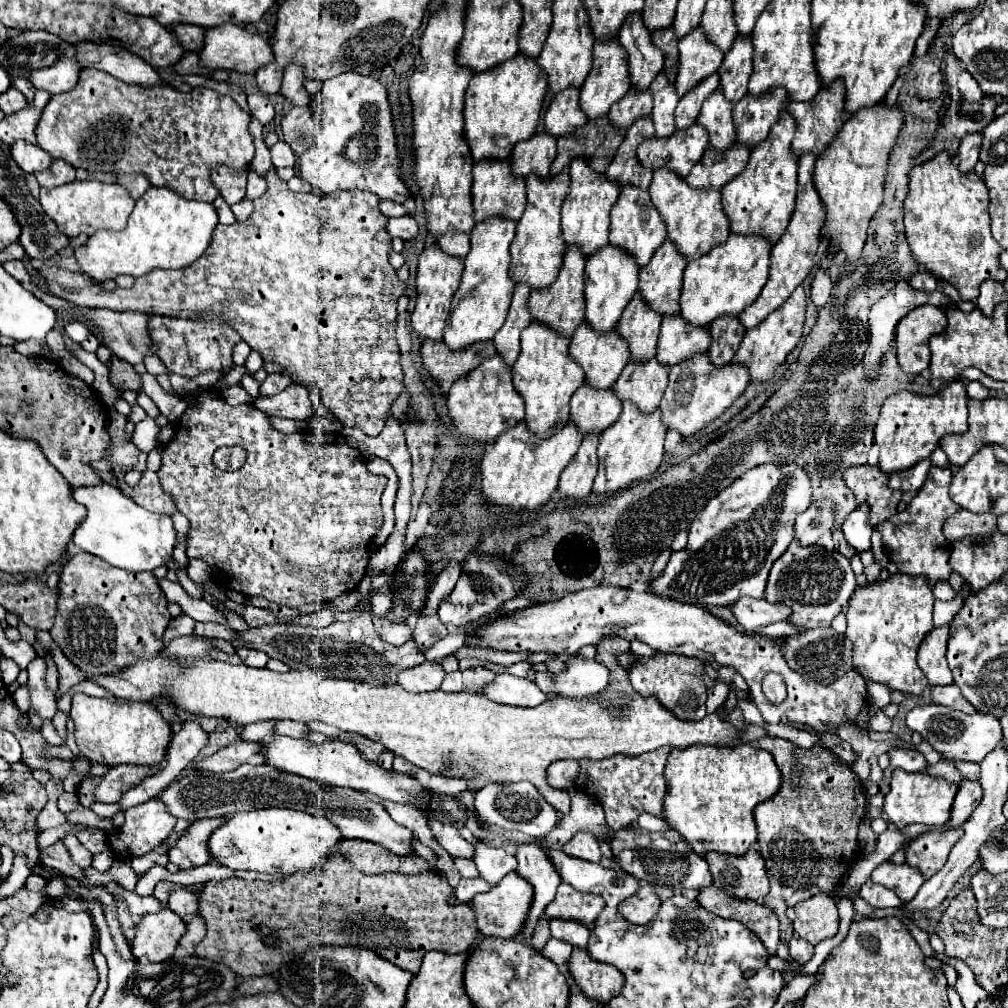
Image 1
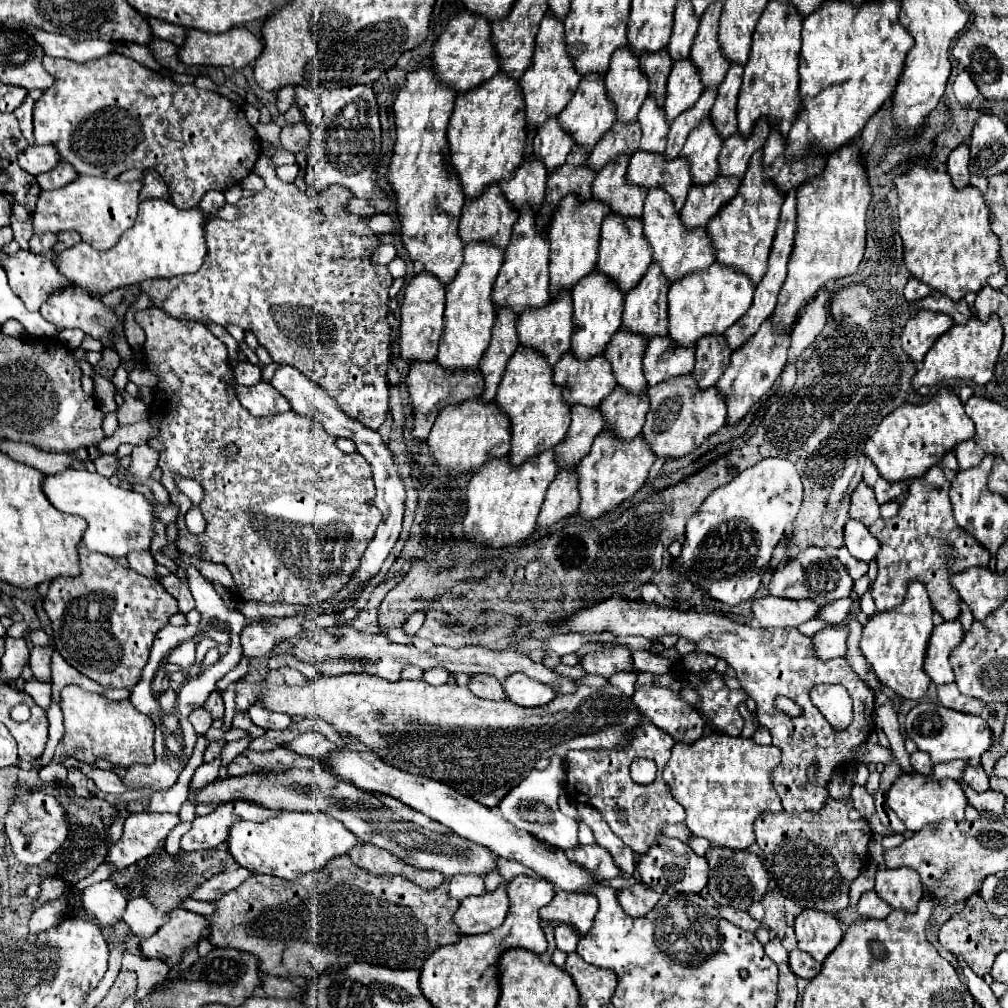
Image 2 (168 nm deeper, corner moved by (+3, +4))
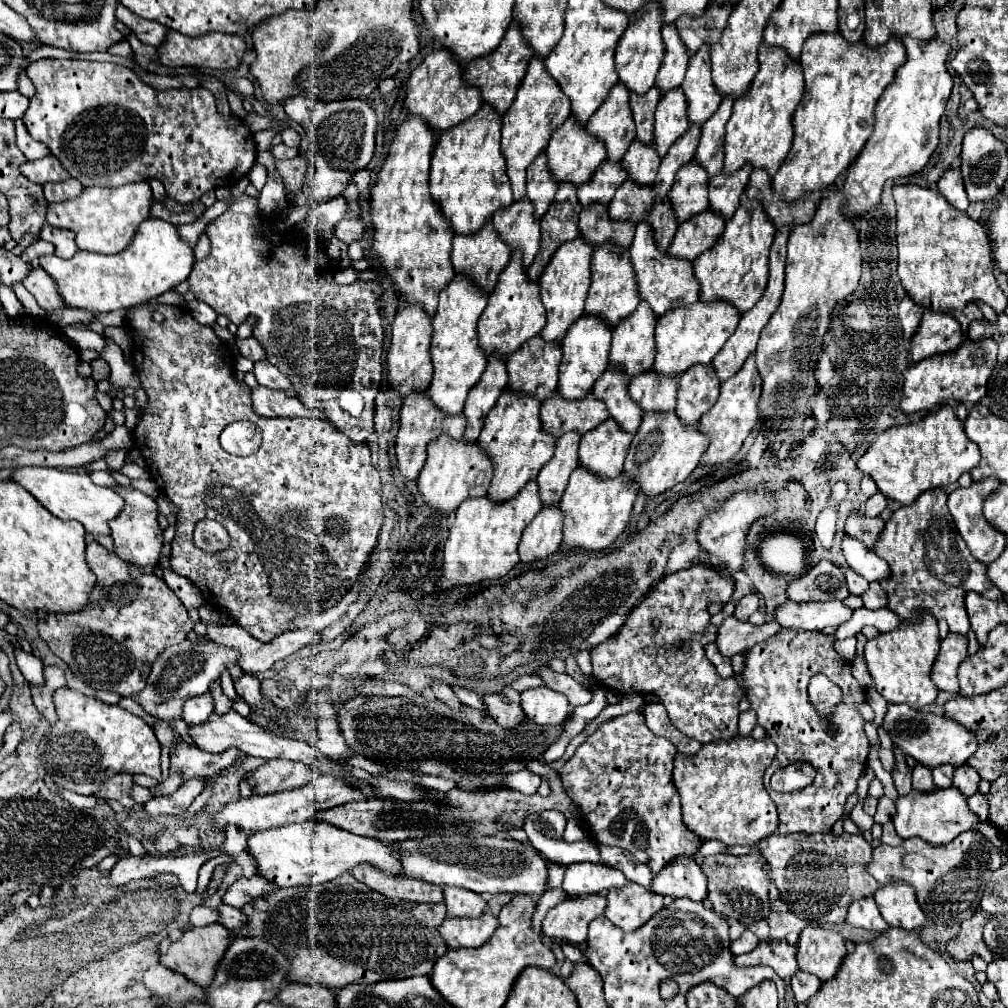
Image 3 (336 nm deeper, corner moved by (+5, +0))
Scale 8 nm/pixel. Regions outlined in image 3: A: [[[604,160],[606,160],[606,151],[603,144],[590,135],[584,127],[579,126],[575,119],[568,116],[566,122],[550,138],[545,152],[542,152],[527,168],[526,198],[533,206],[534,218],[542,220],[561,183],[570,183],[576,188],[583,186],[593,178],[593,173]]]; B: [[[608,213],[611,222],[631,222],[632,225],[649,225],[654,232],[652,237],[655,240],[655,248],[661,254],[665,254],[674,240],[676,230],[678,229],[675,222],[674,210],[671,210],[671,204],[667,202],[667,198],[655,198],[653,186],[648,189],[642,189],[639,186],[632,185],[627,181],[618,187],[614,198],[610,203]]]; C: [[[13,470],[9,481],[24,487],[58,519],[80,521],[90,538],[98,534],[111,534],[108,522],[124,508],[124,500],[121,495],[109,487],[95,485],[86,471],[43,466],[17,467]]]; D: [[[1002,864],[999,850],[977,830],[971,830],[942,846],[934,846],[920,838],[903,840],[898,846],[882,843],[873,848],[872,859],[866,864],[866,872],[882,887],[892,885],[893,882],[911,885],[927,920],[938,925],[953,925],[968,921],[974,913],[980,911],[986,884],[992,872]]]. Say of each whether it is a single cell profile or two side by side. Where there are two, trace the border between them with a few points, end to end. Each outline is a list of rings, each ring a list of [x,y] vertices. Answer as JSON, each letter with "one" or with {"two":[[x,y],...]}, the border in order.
{"A":{"two":[[545,152],[546,168],[549,171],[550,177],[559,184]]},"B":"one","C":"one","D":"one"}

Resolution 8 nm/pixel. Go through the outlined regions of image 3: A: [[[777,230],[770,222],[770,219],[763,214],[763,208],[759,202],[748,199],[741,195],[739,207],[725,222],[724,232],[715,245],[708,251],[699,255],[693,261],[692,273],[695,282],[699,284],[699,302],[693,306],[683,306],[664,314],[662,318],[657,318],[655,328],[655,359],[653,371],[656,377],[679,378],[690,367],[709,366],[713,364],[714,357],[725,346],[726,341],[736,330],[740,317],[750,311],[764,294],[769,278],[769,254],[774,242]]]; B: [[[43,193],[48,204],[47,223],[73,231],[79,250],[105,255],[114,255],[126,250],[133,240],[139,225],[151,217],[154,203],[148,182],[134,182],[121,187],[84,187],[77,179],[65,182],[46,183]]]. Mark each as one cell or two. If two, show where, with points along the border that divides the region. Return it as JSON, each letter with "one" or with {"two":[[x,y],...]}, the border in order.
{"A":{"two":[[699,302],[726,301],[740,315]]},"B":{"two":[[85,187],[74,198],[48,204]]}}

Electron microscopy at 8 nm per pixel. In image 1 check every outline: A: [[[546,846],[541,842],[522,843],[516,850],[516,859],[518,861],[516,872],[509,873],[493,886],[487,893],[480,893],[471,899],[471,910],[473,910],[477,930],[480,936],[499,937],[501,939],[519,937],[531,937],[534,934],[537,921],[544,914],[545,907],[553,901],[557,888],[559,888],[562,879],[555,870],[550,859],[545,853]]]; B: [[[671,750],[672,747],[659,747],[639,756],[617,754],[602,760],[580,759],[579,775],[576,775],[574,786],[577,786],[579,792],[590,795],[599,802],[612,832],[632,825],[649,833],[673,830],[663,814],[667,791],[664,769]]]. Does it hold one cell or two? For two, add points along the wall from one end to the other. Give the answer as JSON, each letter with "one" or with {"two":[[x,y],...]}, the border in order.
{"A":{"two":[[516,871],[531,888],[530,906],[518,934]]},"B":{"two":[[663,819],[649,812],[643,812],[636,819],[635,824]]}}

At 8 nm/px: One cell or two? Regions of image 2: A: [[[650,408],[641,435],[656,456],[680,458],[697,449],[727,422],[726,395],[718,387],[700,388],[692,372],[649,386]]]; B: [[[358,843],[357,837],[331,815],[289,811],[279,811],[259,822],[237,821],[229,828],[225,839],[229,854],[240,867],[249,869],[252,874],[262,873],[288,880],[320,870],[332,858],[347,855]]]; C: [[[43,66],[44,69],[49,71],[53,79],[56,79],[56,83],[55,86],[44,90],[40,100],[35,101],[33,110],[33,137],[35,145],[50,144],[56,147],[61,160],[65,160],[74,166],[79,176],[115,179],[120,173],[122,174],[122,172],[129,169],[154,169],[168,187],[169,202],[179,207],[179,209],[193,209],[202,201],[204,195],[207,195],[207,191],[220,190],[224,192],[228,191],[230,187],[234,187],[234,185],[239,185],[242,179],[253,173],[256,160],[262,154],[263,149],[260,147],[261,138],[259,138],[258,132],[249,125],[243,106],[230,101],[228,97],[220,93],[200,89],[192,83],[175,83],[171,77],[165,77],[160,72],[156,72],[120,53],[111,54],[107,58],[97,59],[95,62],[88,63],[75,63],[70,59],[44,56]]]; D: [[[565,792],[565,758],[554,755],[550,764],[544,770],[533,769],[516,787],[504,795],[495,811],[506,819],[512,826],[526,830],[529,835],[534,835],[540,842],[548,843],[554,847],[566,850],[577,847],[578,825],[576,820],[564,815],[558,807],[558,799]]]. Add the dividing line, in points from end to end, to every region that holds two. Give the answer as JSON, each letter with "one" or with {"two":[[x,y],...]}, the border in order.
{"A":"one","B":"one","C":"one","D":"one"}

